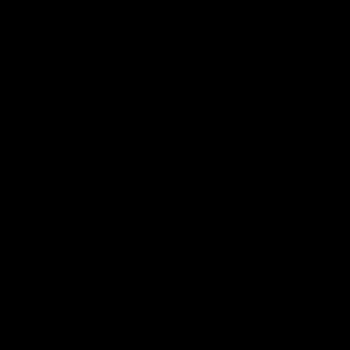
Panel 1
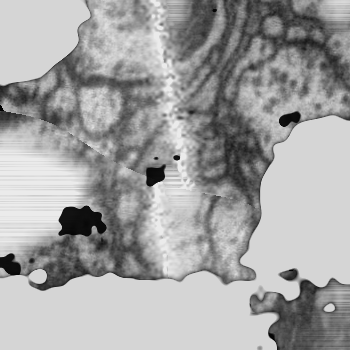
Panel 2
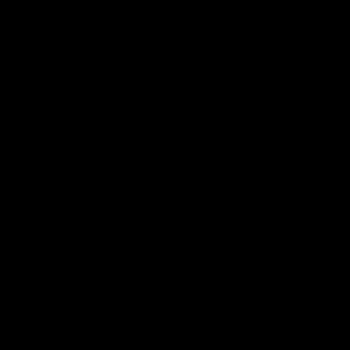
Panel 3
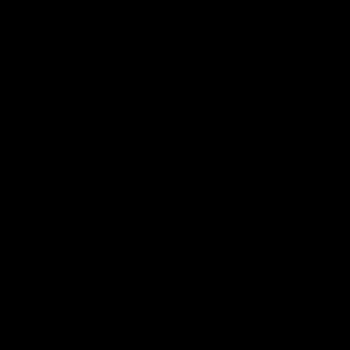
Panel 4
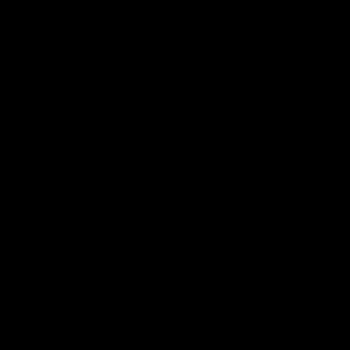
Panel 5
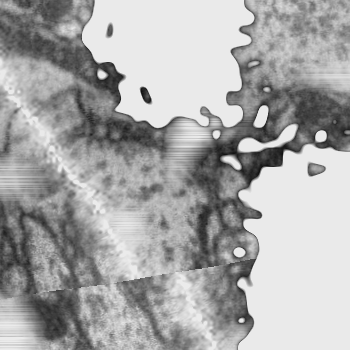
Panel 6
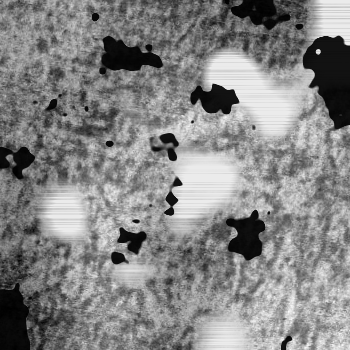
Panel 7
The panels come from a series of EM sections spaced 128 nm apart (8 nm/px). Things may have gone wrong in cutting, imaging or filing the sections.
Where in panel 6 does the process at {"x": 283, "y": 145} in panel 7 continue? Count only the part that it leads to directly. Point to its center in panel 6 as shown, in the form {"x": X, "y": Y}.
{"x": 62, "y": 117}

